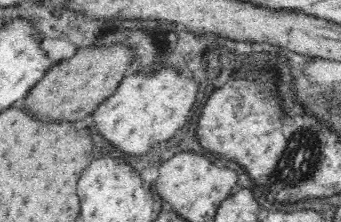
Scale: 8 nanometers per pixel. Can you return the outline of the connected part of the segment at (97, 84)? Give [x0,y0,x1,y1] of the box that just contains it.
[24,45,136,121]

